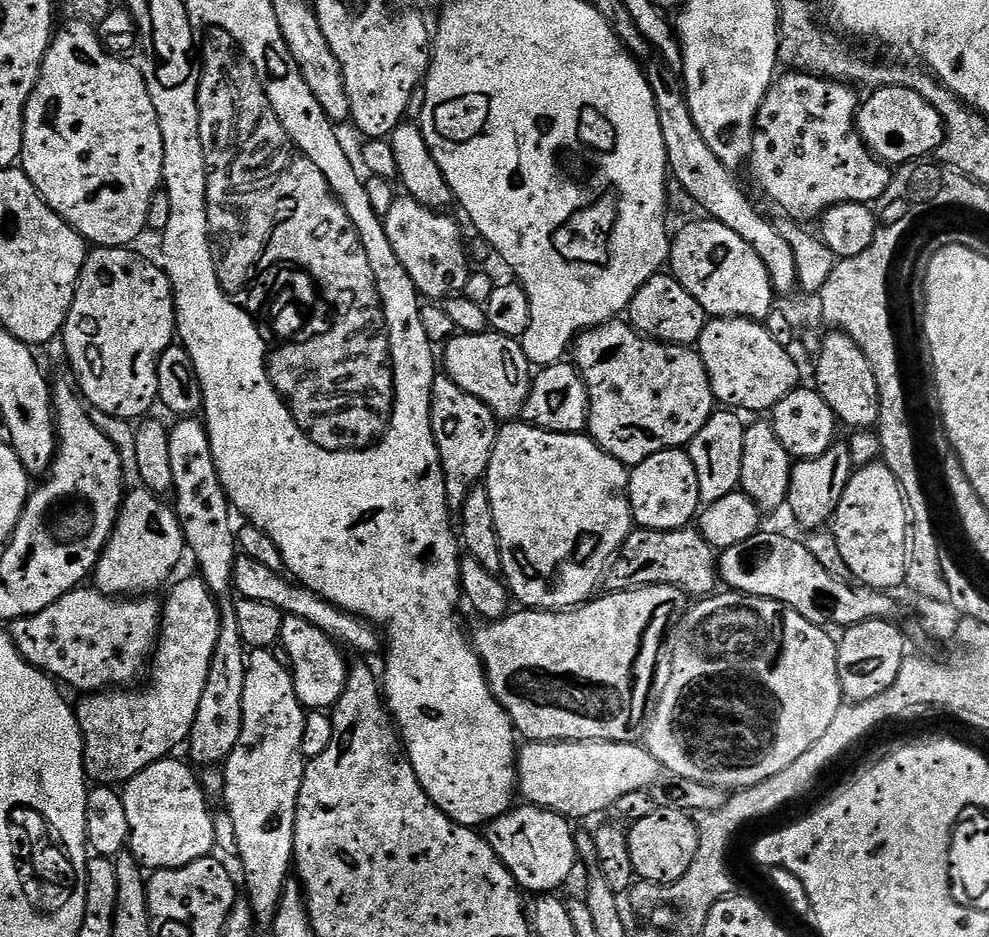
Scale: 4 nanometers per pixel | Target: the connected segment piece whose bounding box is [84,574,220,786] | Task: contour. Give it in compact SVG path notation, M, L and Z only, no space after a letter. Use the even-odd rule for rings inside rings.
M196 574L178 581L173 586L168 601L165 599L162 604L158 647L150 664L152 681L149 682L148 688L142 689L141 692L132 692L129 696L116 696L96 708L96 720L108 727L109 736L99 736L91 731L87 733L84 771L93 781L113 786L127 782L155 760L165 759L175 744L183 745L187 741L192 734L194 718L198 714L198 702L202 702L202 690L206 690L206 678L210 674L214 646L218 646L219 629L220 607L216 605L216 599L213 598L206 581Z

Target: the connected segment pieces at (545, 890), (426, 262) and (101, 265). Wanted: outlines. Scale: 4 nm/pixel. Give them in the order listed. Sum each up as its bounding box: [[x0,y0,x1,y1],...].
[[486,802,578,894],[382,194,470,302],[62,246,177,422]]

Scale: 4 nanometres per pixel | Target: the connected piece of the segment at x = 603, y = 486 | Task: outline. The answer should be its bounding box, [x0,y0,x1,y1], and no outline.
[486,422,634,610]

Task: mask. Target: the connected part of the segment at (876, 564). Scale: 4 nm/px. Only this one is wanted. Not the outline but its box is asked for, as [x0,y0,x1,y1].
[830,462,910,590]

